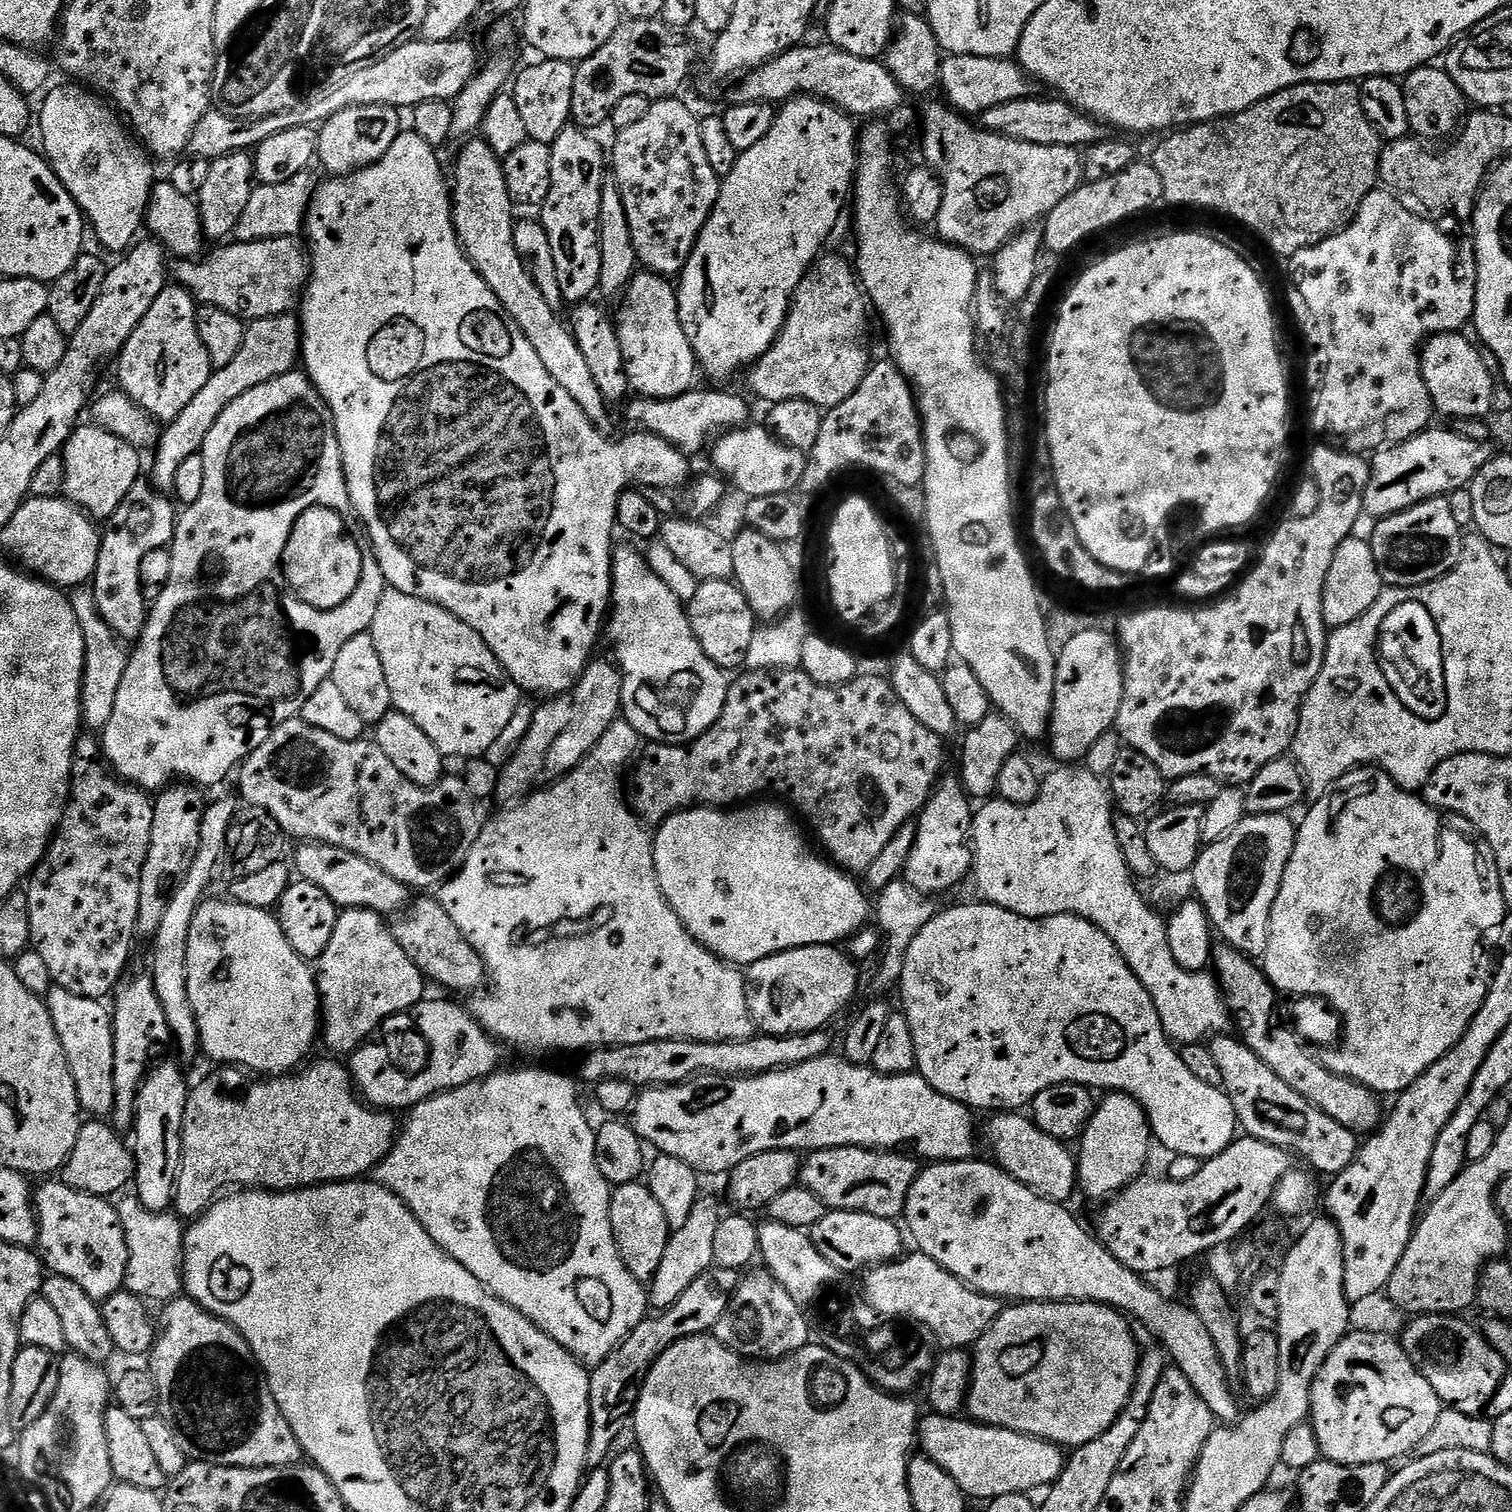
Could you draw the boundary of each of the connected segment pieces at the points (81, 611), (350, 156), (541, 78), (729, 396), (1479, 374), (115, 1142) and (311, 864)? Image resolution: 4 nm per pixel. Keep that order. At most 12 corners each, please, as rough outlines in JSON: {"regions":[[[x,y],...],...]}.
{"regions":[[[91,591],[70,599],[86,642],[81,717],[102,730],[129,655]],[[354,106],[319,125],[318,164],[347,175],[400,137],[401,113]],[[541,59],[510,94],[528,138],[551,146],[572,115],[576,69]],[[736,392],[636,398],[632,426],[685,454],[749,423]],[[1460,332],[1420,353],[1433,409],[1456,420],[1493,411],[1497,377]],[[100,1118],[81,1123],[62,1182],[105,1198],[136,1178],[129,1141]],[[329,844],[297,848],[295,875],[337,909],[392,918],[408,887]]]}

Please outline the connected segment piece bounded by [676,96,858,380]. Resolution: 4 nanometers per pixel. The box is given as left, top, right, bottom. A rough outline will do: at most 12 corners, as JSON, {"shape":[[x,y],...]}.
{"shape":[[793,96],[676,293],[697,365],[770,350],[849,203],[853,117]]}

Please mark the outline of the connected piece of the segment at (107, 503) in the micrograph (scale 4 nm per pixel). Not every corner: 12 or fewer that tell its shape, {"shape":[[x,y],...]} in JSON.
{"shape":[[95,426],[64,443],[63,499],[107,522],[141,453]]}

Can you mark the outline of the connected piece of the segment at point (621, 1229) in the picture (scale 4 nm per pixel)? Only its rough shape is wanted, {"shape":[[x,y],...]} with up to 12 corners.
{"shape":[[647,1183],[618,1184],[610,1226],[641,1282],[658,1274],[673,1229]]}

